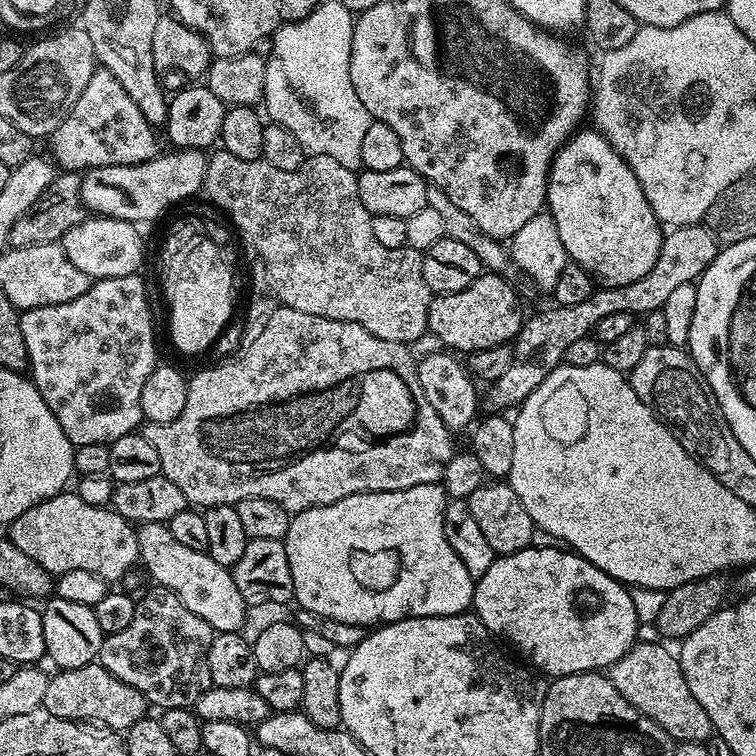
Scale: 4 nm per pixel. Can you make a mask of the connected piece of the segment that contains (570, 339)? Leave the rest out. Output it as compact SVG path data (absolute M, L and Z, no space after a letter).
M686 224L676 226L665 235L660 244L658 262L638 282L630 282L626 286L613 288L597 287L586 302L578 302L578 306L562 308L551 306L545 312L532 316L523 321L519 334L512 344L512 361L502 378L491 381L488 392L488 404L493 413L500 414L504 408L515 409L524 403L526 397L534 394L538 386L554 369L559 368L566 349L578 338L589 335L602 318L609 314L630 314L633 318L643 318L650 312L659 312L663 309L666 298L670 298L678 286L699 281L699 278L714 262L718 251L718 241L707 227L700 224Z

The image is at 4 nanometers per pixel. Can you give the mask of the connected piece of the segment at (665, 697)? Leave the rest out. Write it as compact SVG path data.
M637 642L633 644L631 650L622 654L616 662L607 669L606 675L611 680L613 686L634 706L643 716L650 718L666 734L676 742L694 742L702 744L712 739L712 723L710 714L706 714L704 707L690 694L688 677L682 674L677 653L672 652L663 643L643 644Z

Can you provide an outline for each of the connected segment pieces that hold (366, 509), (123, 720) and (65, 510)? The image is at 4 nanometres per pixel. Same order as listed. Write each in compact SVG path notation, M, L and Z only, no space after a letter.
M443 483L419 484L406 490L390 490L389 492L352 493L330 505L318 505L315 508L297 512L289 519L288 533L284 535L284 549L293 576L293 594L297 605L313 611L322 618L330 618L337 622L361 624L363 626L379 626L392 624L396 620L408 620L411 616L458 616L472 608L474 578L462 566L462 558L450 550L450 542L446 542L444 529L444 511L449 497L445 493Z
M80 666L78 669L57 671L54 679L46 686L44 704L60 704L63 700L81 700L84 705L76 704L70 711L71 719L84 720L88 724L100 724L104 728L113 728L121 734L127 733L129 728L145 719L146 710L150 705L144 696L126 682L120 681L110 674L109 670L101 666Z
M72 490L59 492L26 510L26 514L10 525L6 536L18 550L22 550L22 554L26 554L26 558L34 558L34 562L53 574L66 570L90 570L90 574L103 580L120 582L140 560L136 528L111 507L90 506L90 502L82 502Z

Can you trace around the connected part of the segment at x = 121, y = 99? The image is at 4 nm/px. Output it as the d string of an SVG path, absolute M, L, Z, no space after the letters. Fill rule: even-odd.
M100 66L92 73L85 88L74 96L68 117L52 131L50 156L65 172L83 173L98 166L141 164L152 159L157 151L154 141L144 140L144 131L148 132L149 128L138 106L114 75Z

